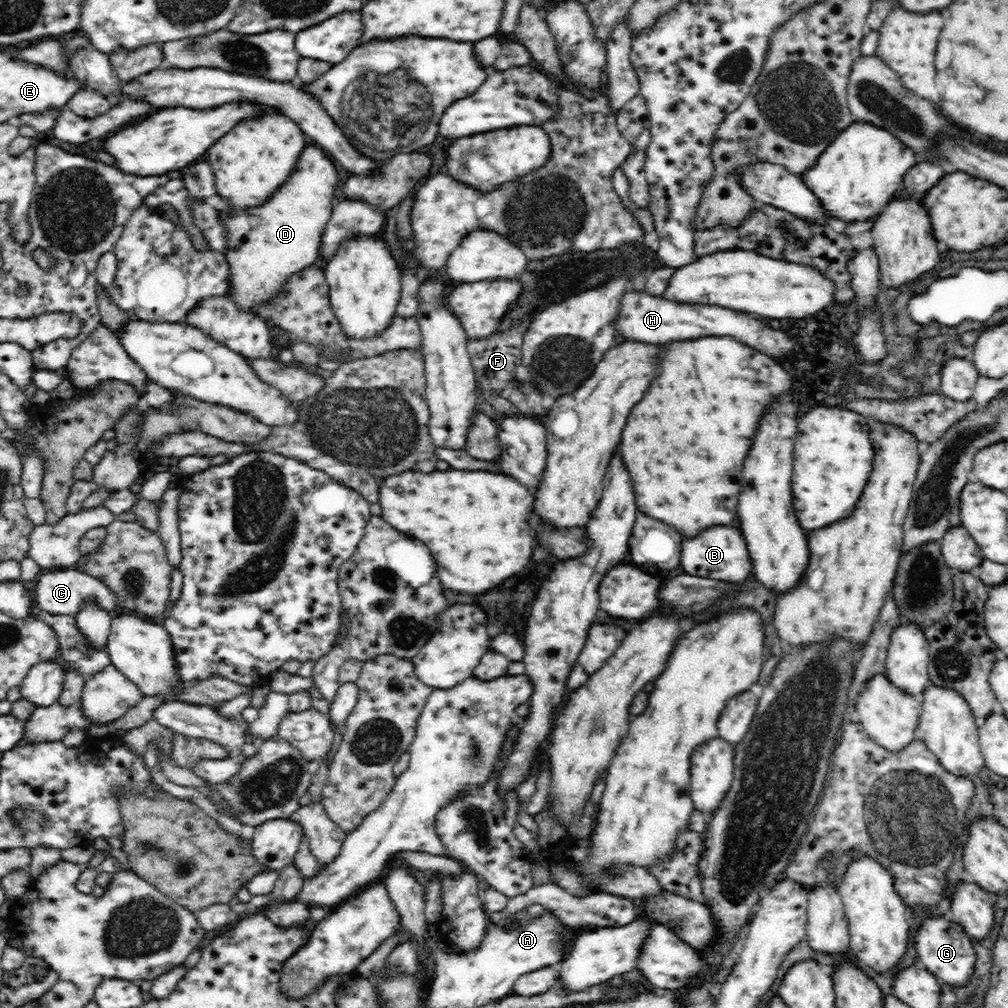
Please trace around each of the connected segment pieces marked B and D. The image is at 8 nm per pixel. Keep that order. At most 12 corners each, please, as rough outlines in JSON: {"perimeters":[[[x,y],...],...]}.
{"perimeters":[[[740,530],[682,540],[688,574],[742,582],[753,572]],[[310,144],[264,206],[220,213],[240,310],[316,264],[338,191]]]}

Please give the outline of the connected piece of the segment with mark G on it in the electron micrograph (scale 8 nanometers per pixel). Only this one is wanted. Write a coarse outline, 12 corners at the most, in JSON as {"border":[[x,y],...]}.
{"border":[[949,916],[927,917],[914,935],[918,964],[962,986],[976,951]]}

